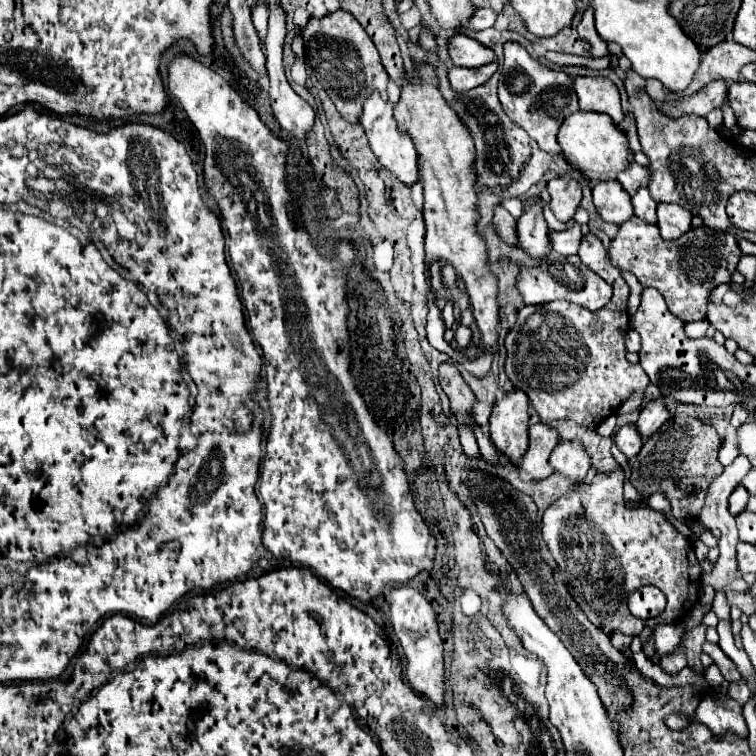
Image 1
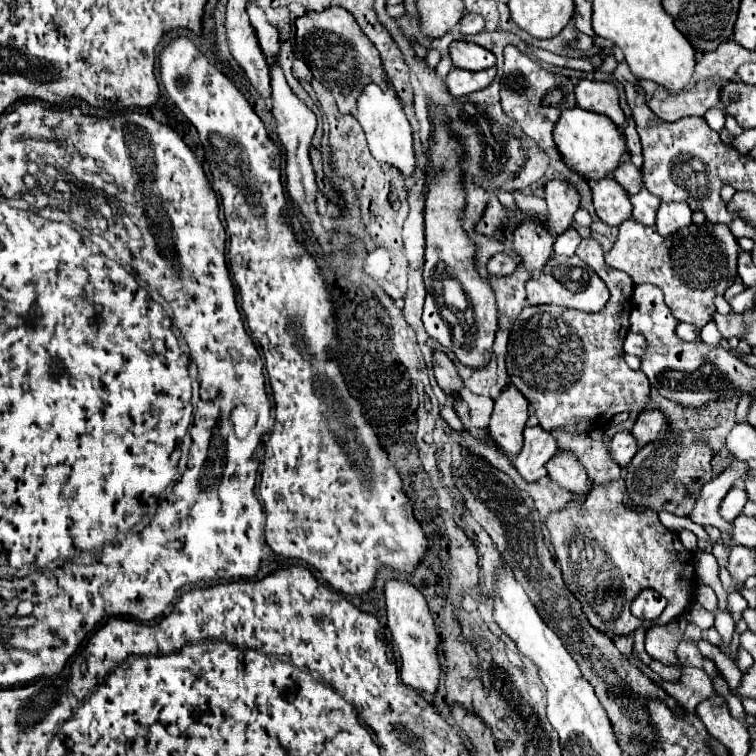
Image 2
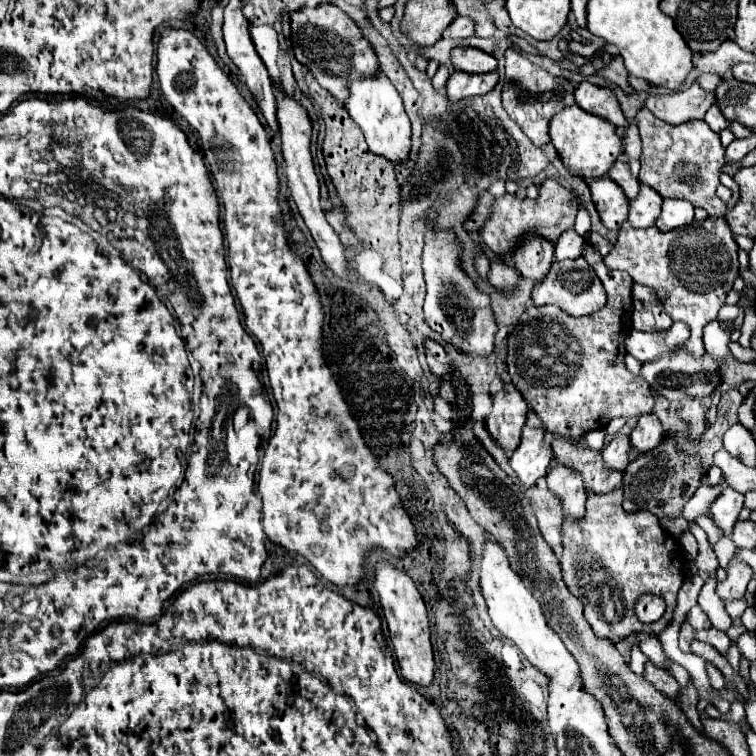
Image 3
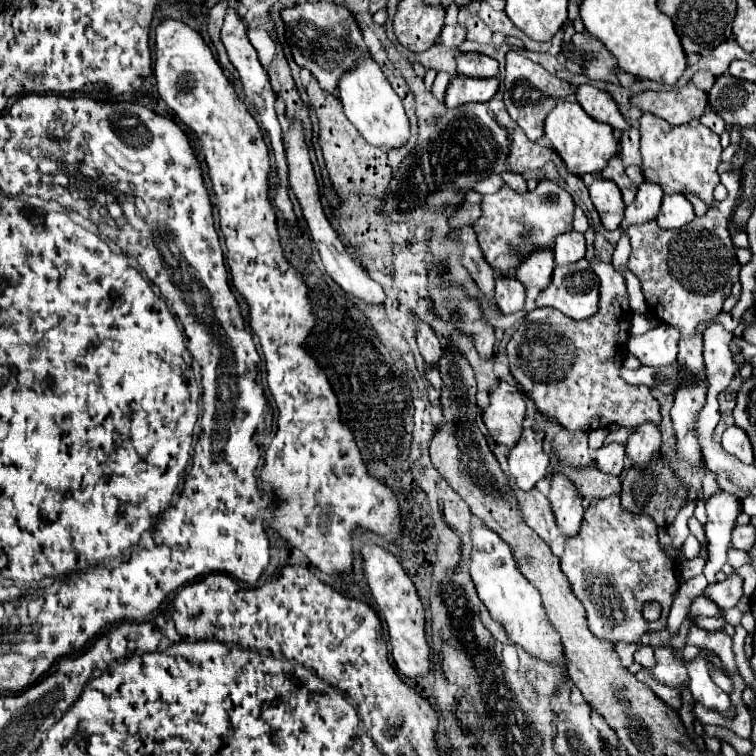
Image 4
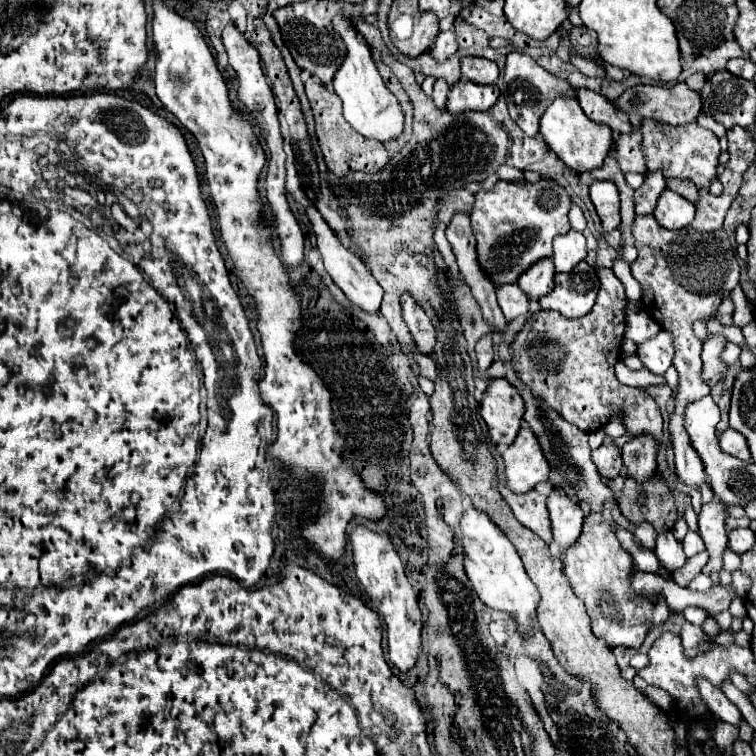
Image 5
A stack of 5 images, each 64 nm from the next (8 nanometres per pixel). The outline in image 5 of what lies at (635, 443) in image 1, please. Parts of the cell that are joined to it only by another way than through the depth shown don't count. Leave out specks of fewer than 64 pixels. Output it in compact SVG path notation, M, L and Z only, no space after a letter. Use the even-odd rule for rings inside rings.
M602 444L600 448L592 450L592 462L596 464L600 476L616 478L622 470L622 452L614 444Z

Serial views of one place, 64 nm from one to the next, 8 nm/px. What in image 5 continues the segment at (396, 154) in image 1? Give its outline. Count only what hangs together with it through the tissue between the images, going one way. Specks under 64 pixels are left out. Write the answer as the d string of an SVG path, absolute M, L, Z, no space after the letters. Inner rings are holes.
M338 14L332 24L348 48L348 54L332 82L334 92L344 102L344 118L350 122L350 126L354 130L358 130L362 136L366 136L370 140L376 140L382 144L388 140L396 140L404 132L404 112L402 112L396 96L386 88L386 84L372 60L368 44L358 38L354 28L342 14Z

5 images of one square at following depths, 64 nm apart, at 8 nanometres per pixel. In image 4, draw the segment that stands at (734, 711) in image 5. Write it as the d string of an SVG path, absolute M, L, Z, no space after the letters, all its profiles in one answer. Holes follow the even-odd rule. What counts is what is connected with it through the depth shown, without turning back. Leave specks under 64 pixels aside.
M678 654L678 658L686 664L688 668L688 676L690 676L690 690L696 702L704 704L706 708L712 708L716 712L720 712L722 716L730 716L730 708L732 702L728 698L726 692L722 692L710 678L708 674L708 664L696 656L692 660L686 660L682 654Z

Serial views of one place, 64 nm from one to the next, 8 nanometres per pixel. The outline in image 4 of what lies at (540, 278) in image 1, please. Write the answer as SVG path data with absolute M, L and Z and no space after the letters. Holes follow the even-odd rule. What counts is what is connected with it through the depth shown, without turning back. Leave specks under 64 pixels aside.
M582 258L568 266L556 266L550 284L540 290L536 304L540 308L558 308L562 314L582 320L598 310L598 296L600 282L588 260Z

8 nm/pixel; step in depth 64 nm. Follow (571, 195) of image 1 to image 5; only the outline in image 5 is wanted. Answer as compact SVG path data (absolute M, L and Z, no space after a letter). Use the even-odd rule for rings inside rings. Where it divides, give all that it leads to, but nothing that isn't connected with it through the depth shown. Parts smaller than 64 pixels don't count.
M542 178L536 184L512 184L500 180L490 192L478 192L470 220L478 242L480 266L490 274L492 282L512 284L534 262L552 256L554 236L570 230L570 206L572 200L568 192L548 178Z

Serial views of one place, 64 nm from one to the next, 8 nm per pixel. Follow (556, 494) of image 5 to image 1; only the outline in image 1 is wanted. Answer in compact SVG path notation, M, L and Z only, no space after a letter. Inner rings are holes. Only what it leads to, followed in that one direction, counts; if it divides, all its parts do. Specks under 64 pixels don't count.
M562 440L554 448L554 452L550 456L550 464L554 466L554 470L558 474L564 474L564 476L572 478L574 482L582 482L590 468L590 456L580 442Z

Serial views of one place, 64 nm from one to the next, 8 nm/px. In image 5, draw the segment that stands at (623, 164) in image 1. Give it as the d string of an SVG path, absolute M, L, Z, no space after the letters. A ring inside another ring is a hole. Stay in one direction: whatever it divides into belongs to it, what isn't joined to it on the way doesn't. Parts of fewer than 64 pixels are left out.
M556 98L540 122L540 134L544 136L550 150L556 152L556 156L574 172L588 172L594 168L600 168L604 158L610 154L614 146L612 130L606 124L592 122L582 110L576 98Z

